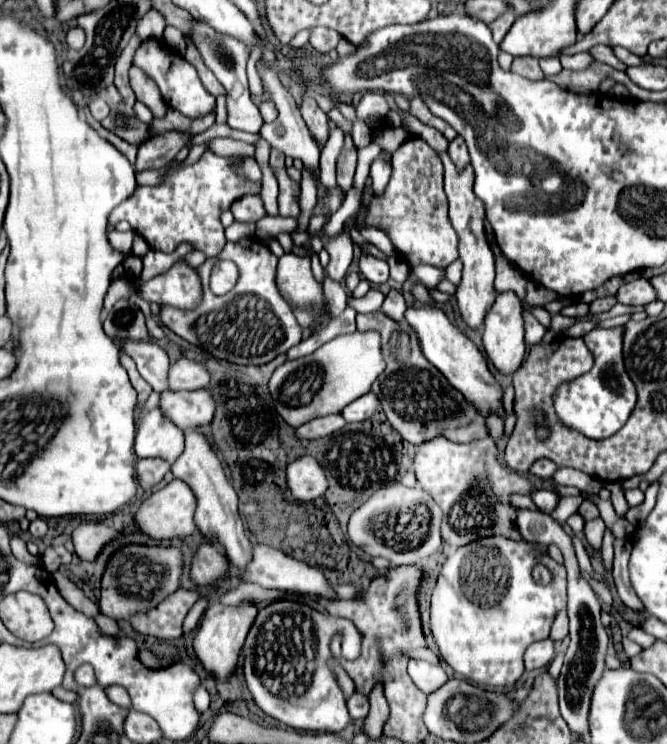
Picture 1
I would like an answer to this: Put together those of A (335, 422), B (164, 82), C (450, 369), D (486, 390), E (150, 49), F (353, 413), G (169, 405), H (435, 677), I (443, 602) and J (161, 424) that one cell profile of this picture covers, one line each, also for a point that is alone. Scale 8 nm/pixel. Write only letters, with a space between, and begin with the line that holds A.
A
B E
C D
F
G
H
I
J

